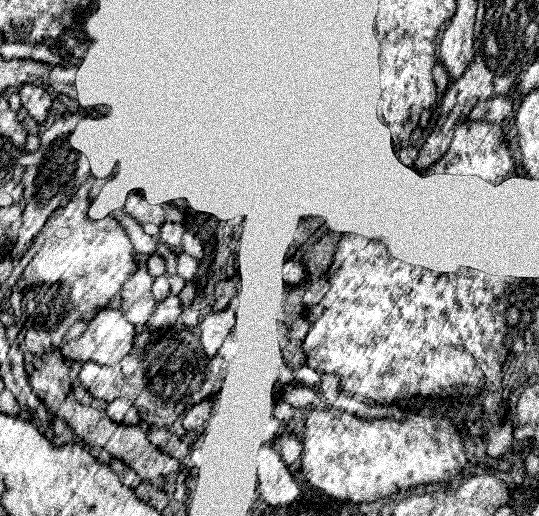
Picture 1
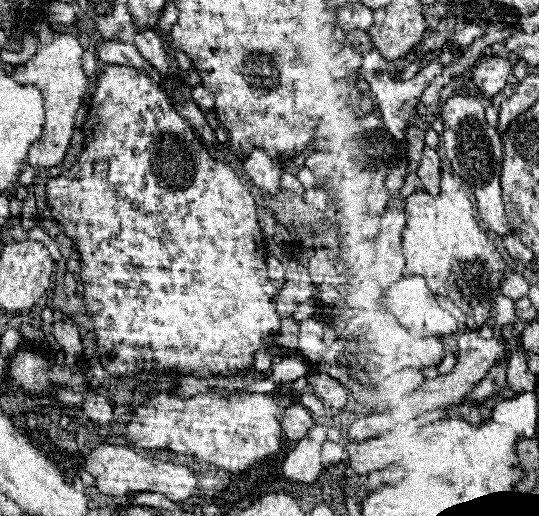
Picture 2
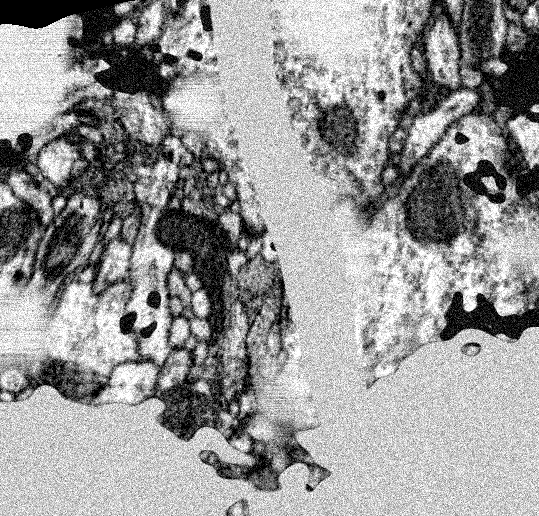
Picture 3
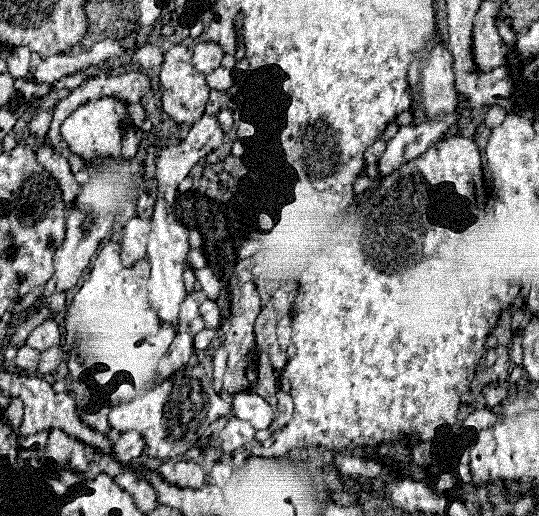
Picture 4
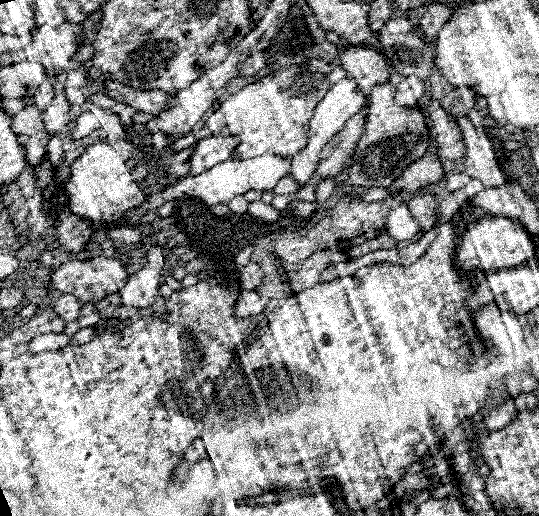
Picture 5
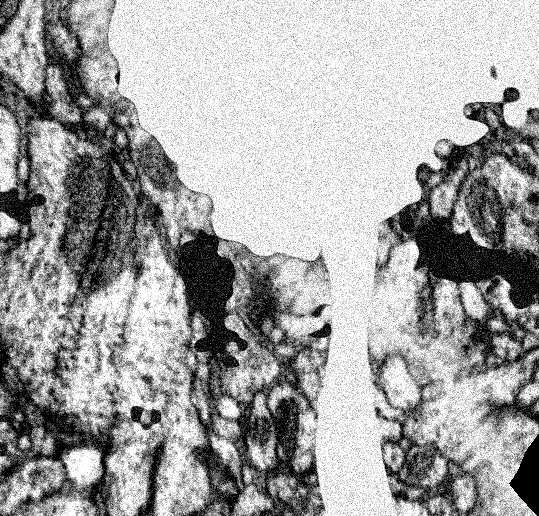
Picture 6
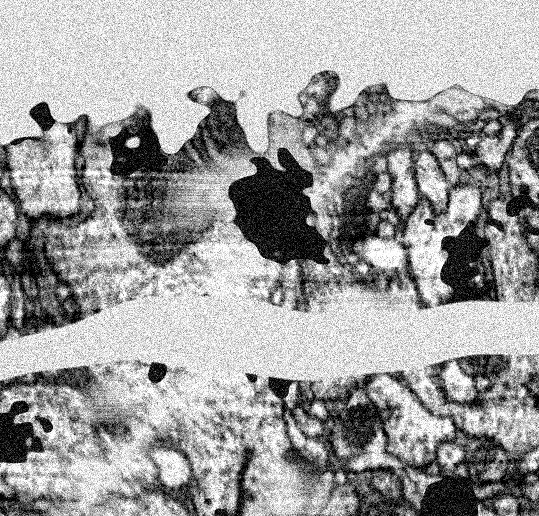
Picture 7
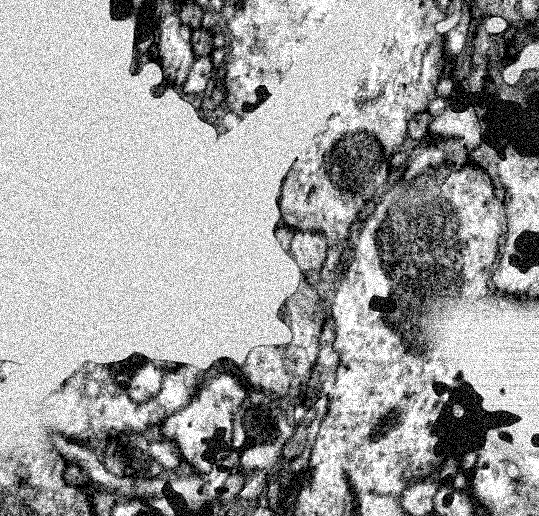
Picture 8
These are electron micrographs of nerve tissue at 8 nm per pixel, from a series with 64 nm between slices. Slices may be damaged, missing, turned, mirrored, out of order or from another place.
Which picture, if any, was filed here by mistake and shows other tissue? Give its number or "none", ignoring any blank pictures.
none

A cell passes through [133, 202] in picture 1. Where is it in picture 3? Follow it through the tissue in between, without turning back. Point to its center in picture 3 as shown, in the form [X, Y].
[175, 280]

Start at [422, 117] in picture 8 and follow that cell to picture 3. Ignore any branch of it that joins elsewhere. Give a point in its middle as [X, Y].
[395, 141]

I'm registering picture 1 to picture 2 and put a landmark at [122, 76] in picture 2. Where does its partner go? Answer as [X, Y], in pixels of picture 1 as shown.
[481, 135]

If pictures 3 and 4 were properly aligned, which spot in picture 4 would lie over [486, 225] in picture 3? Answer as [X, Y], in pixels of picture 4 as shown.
[444, 249]

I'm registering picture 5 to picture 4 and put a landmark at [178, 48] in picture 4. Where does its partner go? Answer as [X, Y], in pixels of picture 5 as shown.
[49, 280]

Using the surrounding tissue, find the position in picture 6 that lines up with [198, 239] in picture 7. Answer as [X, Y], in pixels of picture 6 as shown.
[123, 281]

